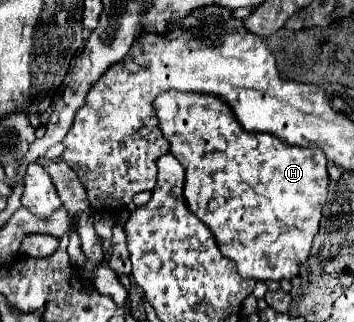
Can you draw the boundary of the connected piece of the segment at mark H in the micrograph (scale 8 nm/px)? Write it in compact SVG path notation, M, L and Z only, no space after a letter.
M170 90L154 100L154 108L158 128L170 142L170 152L186 170L184 198L188 208L212 230L222 254L238 264L238 274L262 282L294 278L300 260L308 258L328 196L326 156L322 150L282 144L282 140L264 132L246 132L234 120L230 108L214 96Z

